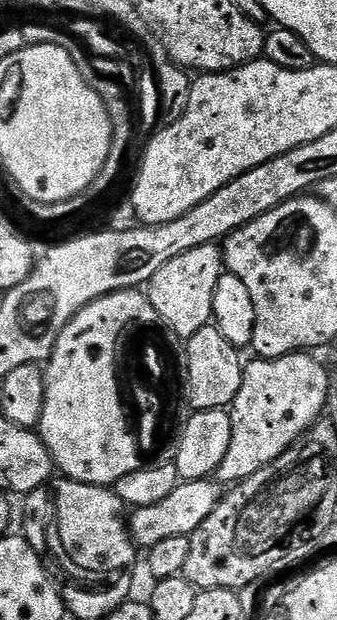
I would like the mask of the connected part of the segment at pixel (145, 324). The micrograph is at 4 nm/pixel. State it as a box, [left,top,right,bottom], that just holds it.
[39,288,183,486]

